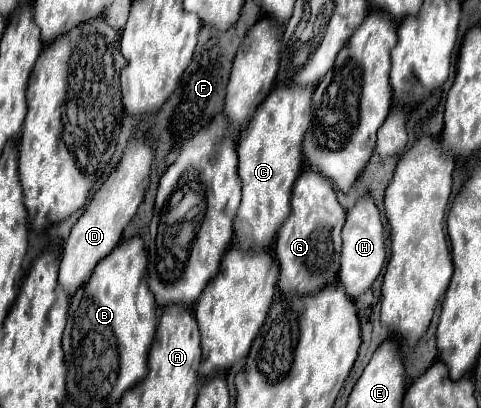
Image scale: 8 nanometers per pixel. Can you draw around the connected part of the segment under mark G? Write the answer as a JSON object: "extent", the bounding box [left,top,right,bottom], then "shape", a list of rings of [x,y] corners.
{"extent":[276,169,346,295],"shape":[[[312,169],[302,171],[296,179],[290,207],[292,211],[276,237],[276,257],[280,263],[278,287],[286,295],[316,293],[324,285],[332,283],[338,275],[342,249],[340,229],[346,221],[346,211],[338,205],[332,183]]]}

